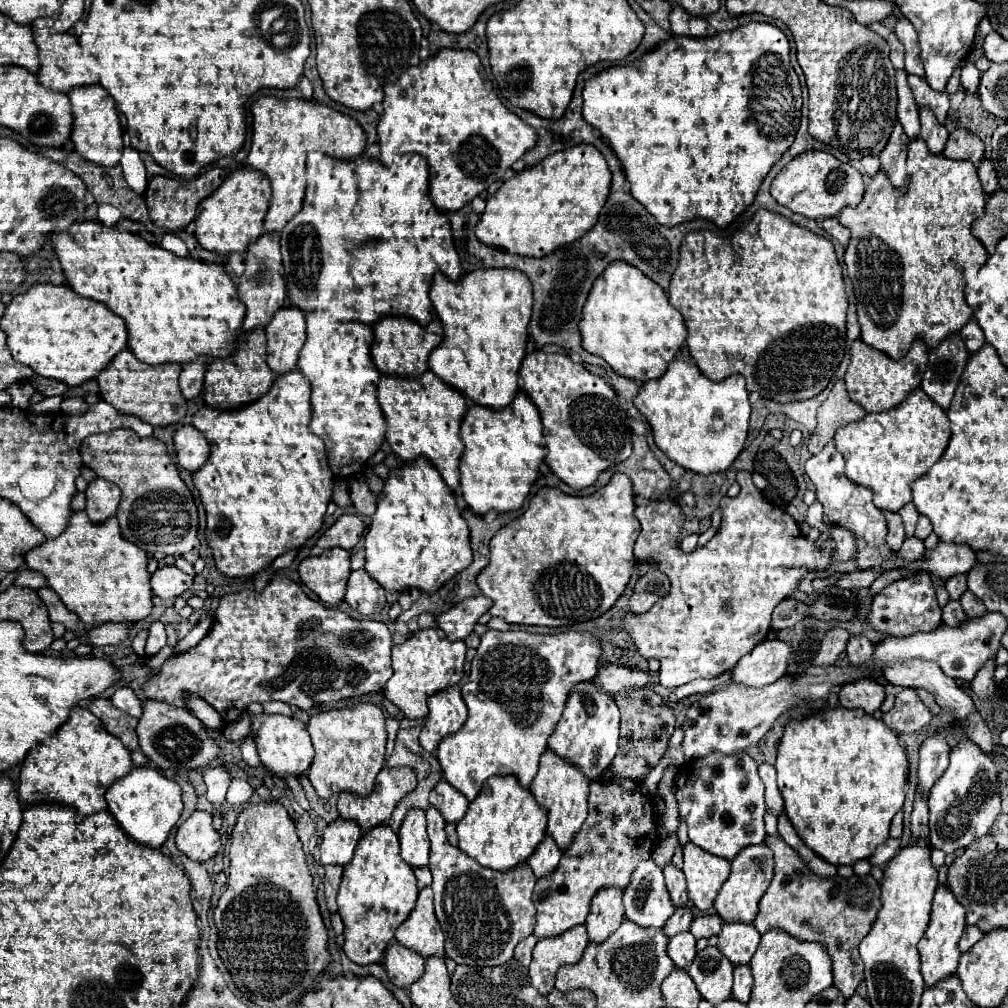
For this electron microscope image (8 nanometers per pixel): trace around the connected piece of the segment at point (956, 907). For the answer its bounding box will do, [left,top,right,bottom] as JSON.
[919,886,965,986]

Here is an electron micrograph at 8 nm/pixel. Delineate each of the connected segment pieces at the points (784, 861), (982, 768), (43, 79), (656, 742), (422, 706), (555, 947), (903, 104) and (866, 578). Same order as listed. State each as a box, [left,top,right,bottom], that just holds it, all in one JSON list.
[[753,836,881,998],[929,740,1001,854],[31,18,99,94],[611,688,675,782],[385,628,465,718],[529,926,587,996],[897,70,919,140],[837,572,875,590]]

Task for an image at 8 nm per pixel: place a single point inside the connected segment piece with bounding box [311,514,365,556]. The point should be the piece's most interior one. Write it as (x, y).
(345, 533)

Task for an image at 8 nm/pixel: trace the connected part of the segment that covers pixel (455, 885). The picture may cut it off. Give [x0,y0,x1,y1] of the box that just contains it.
[427,812,535,966]

